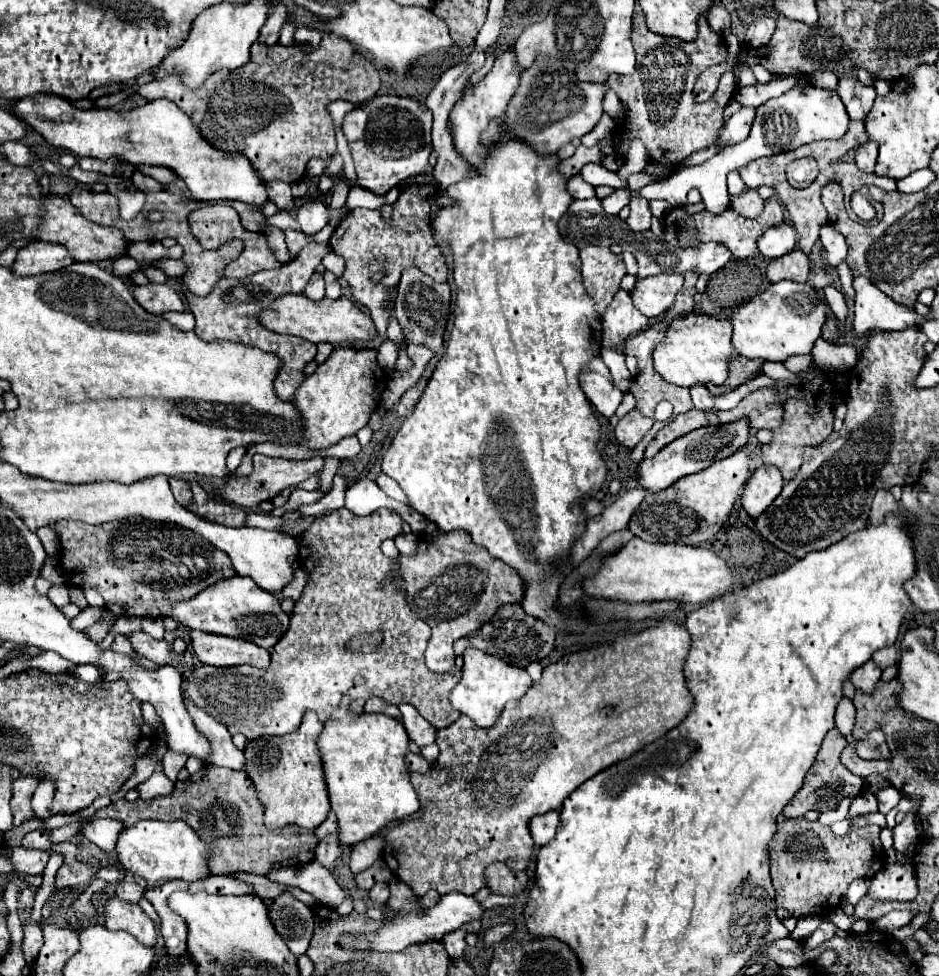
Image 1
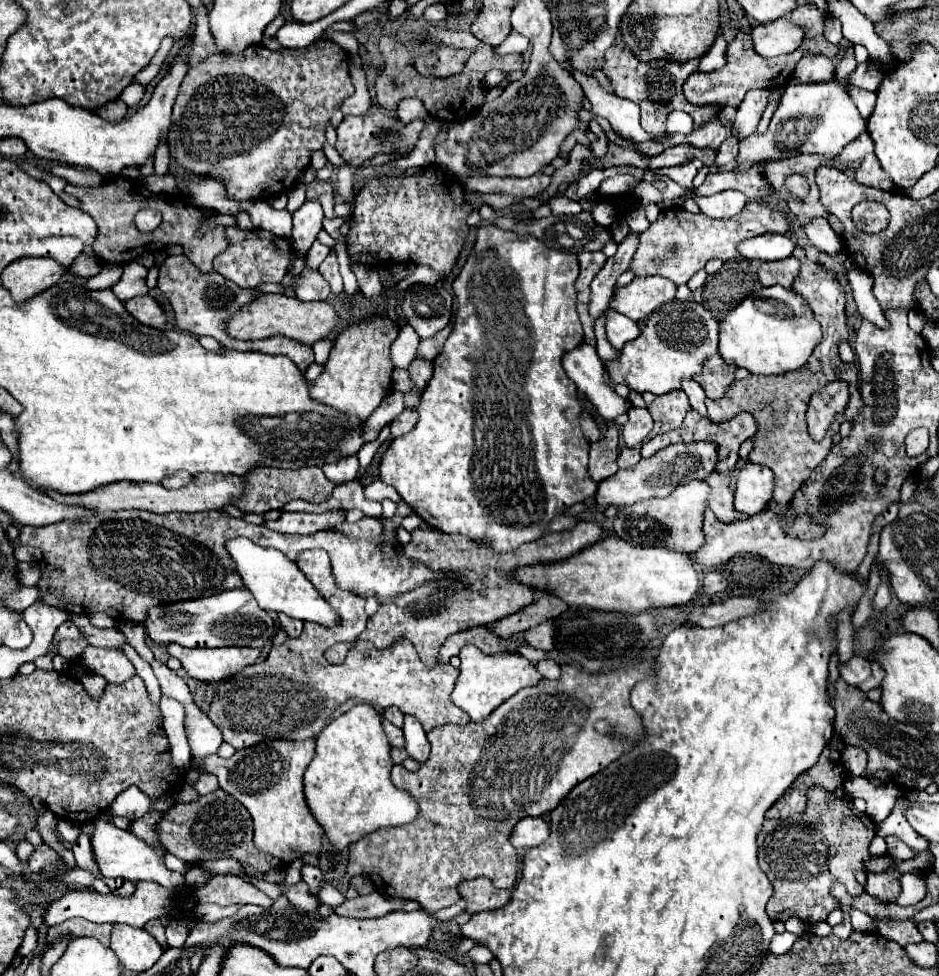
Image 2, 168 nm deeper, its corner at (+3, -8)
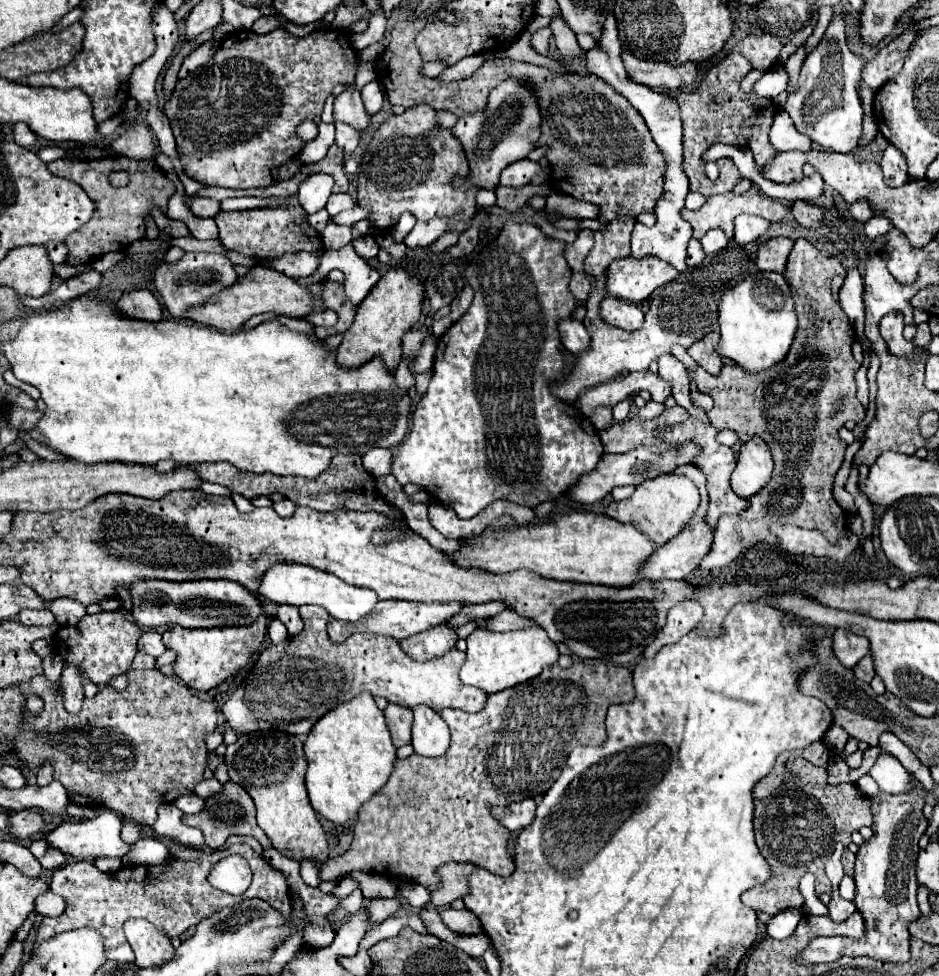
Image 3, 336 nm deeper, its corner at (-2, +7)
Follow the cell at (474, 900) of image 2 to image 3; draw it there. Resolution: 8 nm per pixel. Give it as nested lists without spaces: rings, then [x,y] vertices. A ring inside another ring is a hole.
[[[460,862],[460,864],[444,864],[444,868],[440,868],[440,876],[442,876],[442,886],[440,890],[432,892],[432,904],[434,906],[448,906],[452,904],[456,898],[464,898],[470,888],[468,888],[468,876],[470,872],[474,872],[478,866],[472,862]]]

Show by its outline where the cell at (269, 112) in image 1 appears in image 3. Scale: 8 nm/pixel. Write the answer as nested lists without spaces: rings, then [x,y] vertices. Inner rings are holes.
[[[278,28],[270,34],[256,34],[252,30],[236,30],[236,34],[230,34],[228,38],[224,38],[216,50],[216,54],[202,66],[198,66],[192,74],[188,74],[186,78],[176,82],[176,90],[170,98],[170,102],[164,104],[164,114],[170,120],[174,138],[176,138],[176,148],[178,148],[178,156],[180,162],[186,170],[186,174],[194,180],[204,182],[206,186],[222,186],[222,188],[240,188],[240,190],[248,190],[248,188],[266,188],[272,182],[272,168],[280,168],[282,164],[286,164],[288,160],[296,158],[302,148],[304,148],[304,140],[296,134],[296,128],[306,122],[306,120],[318,120],[324,108],[326,98],[330,96],[330,92],[334,90],[334,86],[352,86],[354,84],[354,76],[356,76],[356,68],[358,68],[358,54],[352,46],[352,42],[336,28],[318,28],[308,36],[292,36],[288,30]]]

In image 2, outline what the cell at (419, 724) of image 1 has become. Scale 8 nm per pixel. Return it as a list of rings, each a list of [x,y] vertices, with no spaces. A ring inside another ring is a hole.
[[[405,715],[403,737],[405,737],[405,749],[407,749],[409,757],[419,761],[419,763],[425,763],[429,759],[431,747],[429,747],[429,741],[425,737],[425,731],[423,731],[421,723],[411,715]]]

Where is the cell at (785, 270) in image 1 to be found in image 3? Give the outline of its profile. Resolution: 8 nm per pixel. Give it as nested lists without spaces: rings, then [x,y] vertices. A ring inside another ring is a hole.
[[[772,238],[766,244],[760,246],[756,264],[760,270],[776,270],[784,274],[786,270],[786,260],[790,256],[790,250],[794,246],[794,240],[790,238]]]

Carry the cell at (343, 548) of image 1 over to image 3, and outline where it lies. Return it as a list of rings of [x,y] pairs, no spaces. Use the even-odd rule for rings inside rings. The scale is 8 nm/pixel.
[[[300,606],[300,616],[304,620],[304,630],[296,636],[288,636],[286,642],[278,646],[272,644],[262,650],[248,678],[222,704],[226,724],[230,724],[236,734],[282,730],[306,736],[326,712],[352,700],[364,690],[400,706],[414,708],[416,704],[426,704],[436,712],[442,708],[478,712],[486,704],[488,694],[478,688],[464,686],[458,678],[466,658],[464,652],[452,650],[442,658],[418,662],[402,650],[396,638],[378,634],[356,633],[344,644],[332,644],[326,634],[330,614],[324,608]]]

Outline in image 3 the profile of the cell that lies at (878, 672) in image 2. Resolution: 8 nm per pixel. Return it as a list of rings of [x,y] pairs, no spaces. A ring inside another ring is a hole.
[[[864,656],[864,660],[860,660],[860,664],[856,664],[856,668],[852,668],[856,678],[864,680],[864,682],[870,682],[874,678],[874,660],[872,656]]]

